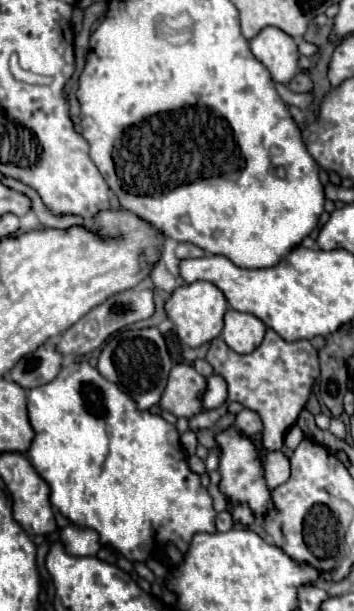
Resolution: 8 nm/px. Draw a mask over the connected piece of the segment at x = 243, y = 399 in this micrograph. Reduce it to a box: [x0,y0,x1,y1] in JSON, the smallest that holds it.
[207,328,319,450]

